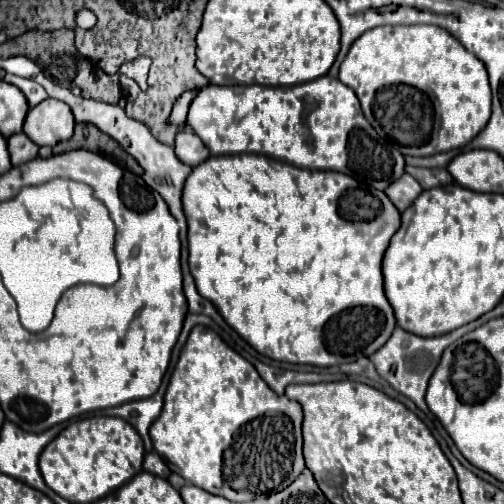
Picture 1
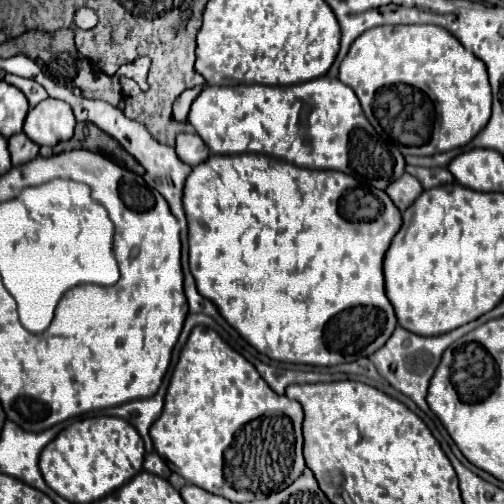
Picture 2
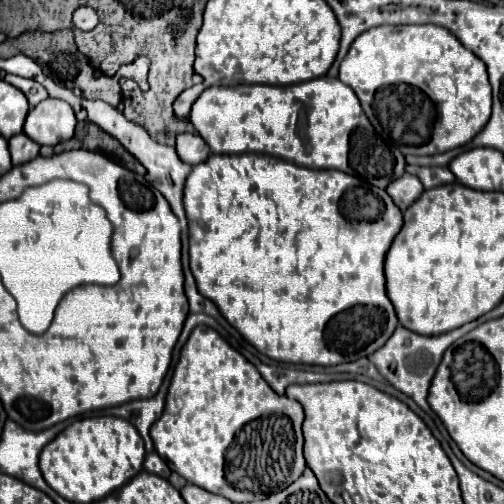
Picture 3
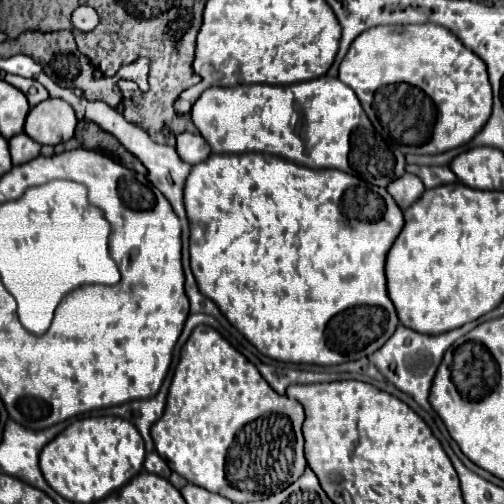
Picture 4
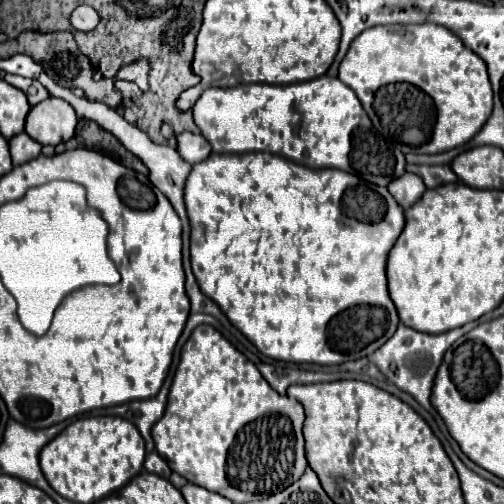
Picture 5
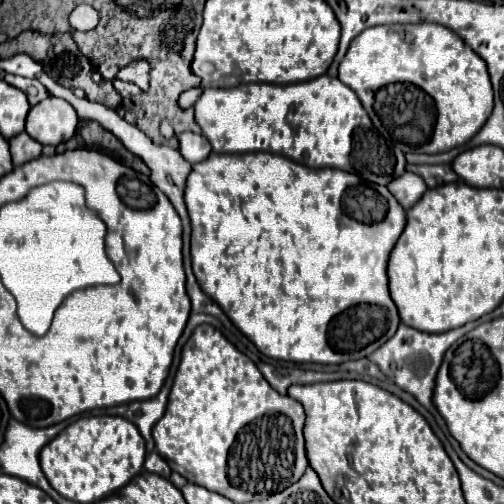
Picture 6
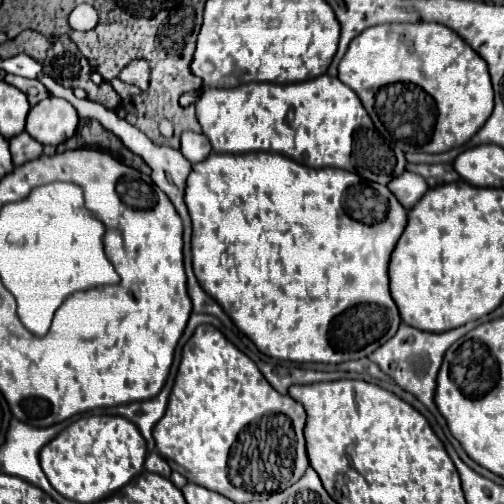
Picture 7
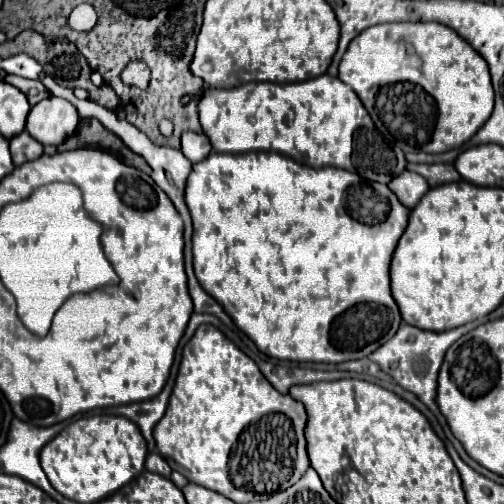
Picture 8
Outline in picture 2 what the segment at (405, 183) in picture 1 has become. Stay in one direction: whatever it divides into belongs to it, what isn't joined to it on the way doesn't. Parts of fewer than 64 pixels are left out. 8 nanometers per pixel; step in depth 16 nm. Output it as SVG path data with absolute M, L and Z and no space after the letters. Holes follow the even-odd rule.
M404 174L400 180L394 180L388 188L386 188L386 194L390 196L390 200L396 204L396 208L400 212L404 212L420 194L422 194L422 184L410 176L410 174Z

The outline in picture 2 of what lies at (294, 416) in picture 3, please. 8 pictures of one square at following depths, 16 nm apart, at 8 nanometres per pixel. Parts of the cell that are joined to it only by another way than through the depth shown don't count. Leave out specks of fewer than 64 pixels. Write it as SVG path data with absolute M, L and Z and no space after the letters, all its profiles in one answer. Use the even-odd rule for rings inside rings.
M196 326L190 336L188 336L188 342L186 342L186 348L182 348L180 352L180 360L172 372L172 378L170 378L170 386L168 386L168 392L166 392L166 400L164 400L164 412L160 414L160 418L156 420L156 424L152 424L150 428L150 436L152 436L152 442L154 442L154 450L164 458L166 464L172 466L172 470L176 470L182 478L186 478L188 482L192 482L194 486L200 486L204 488L206 492L212 492L212 494L218 494L218 496L224 496L228 498L230 502L250 502L250 500L260 500L260 498L266 498L274 492L280 492L284 488L288 488L300 474L302 470L306 468L304 464L304 456L302 456L302 406L296 402L296 400L290 400L286 396L278 396L258 374L258 370L244 358L240 356L236 350L232 350L214 330L206 328L206 326Z

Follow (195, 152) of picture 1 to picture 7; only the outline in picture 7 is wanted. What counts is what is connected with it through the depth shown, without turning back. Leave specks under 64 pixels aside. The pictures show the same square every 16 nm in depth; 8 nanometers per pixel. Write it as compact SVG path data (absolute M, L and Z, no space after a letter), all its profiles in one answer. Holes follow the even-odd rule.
M184 132L180 136L180 152L188 162L196 164L196 162L204 160L212 152L212 146L208 144L208 138L204 134Z

